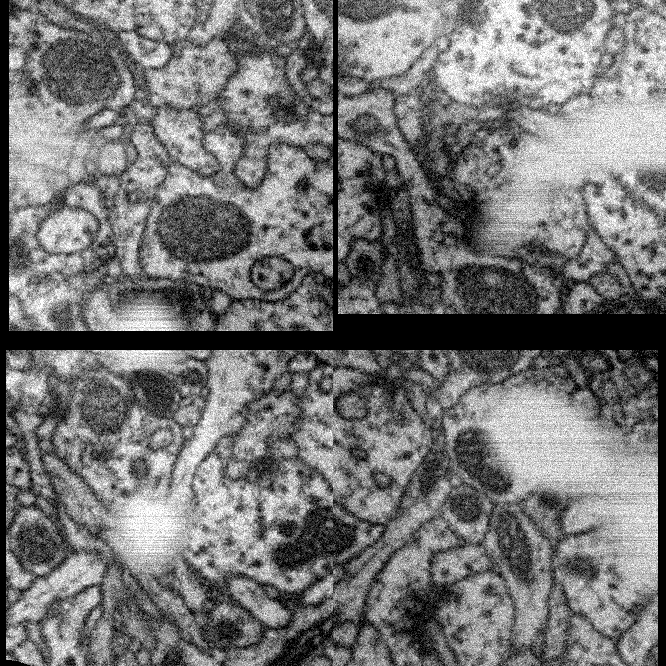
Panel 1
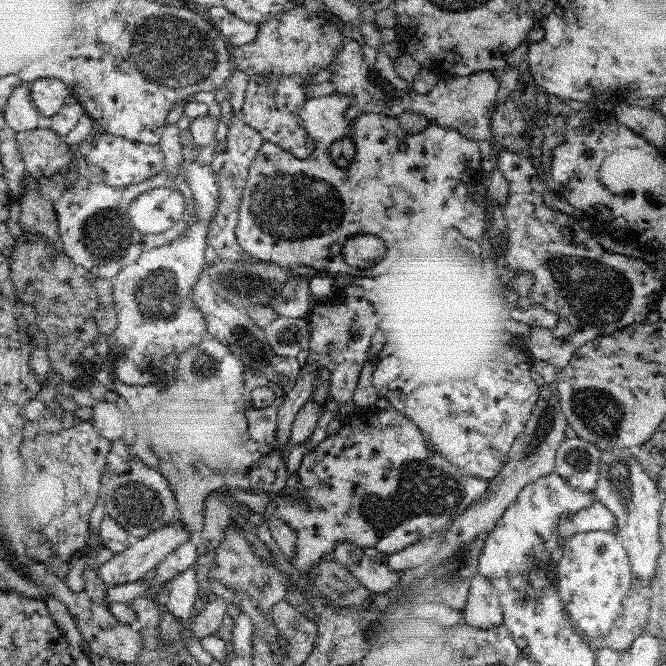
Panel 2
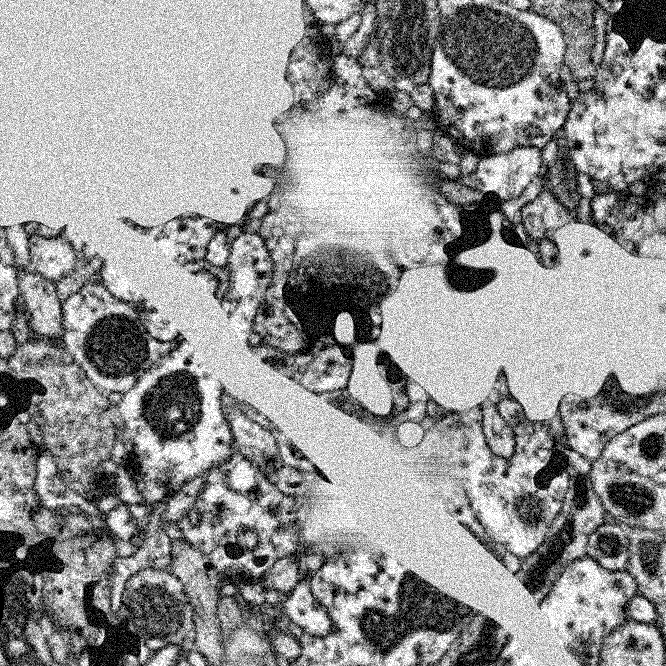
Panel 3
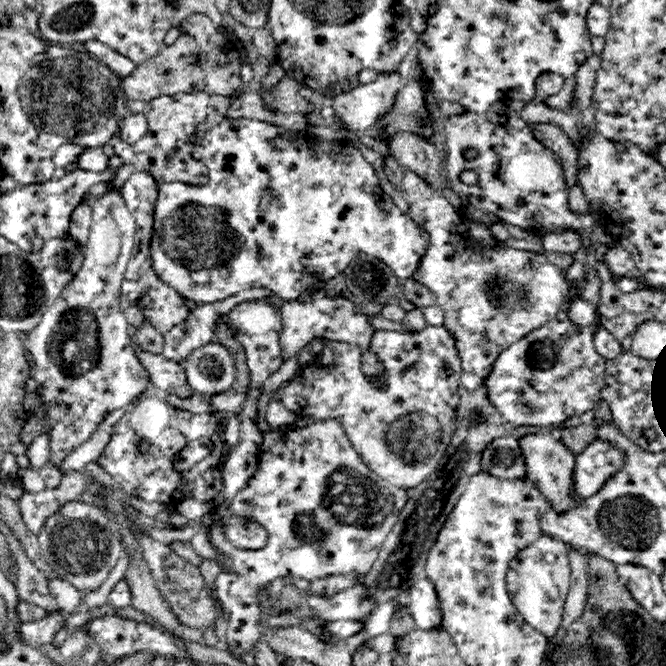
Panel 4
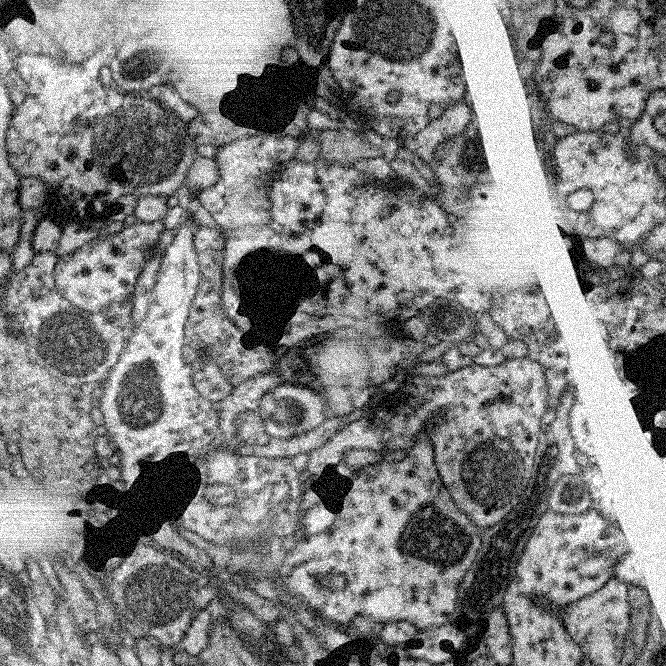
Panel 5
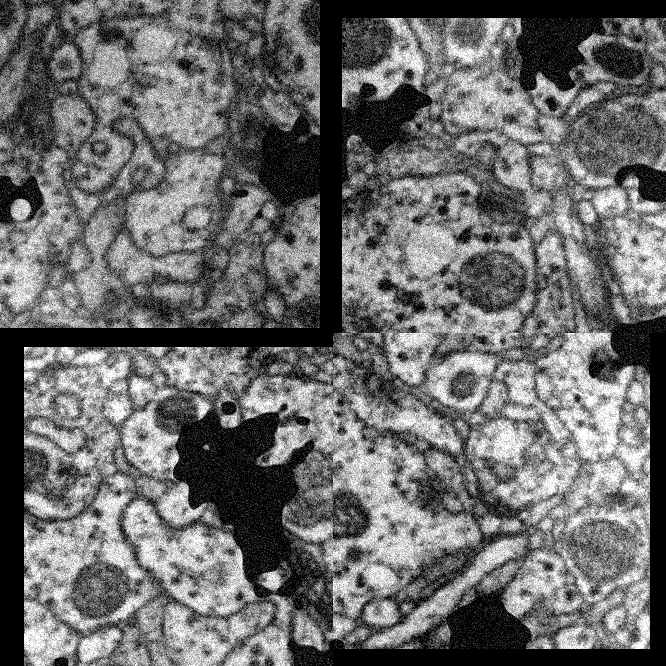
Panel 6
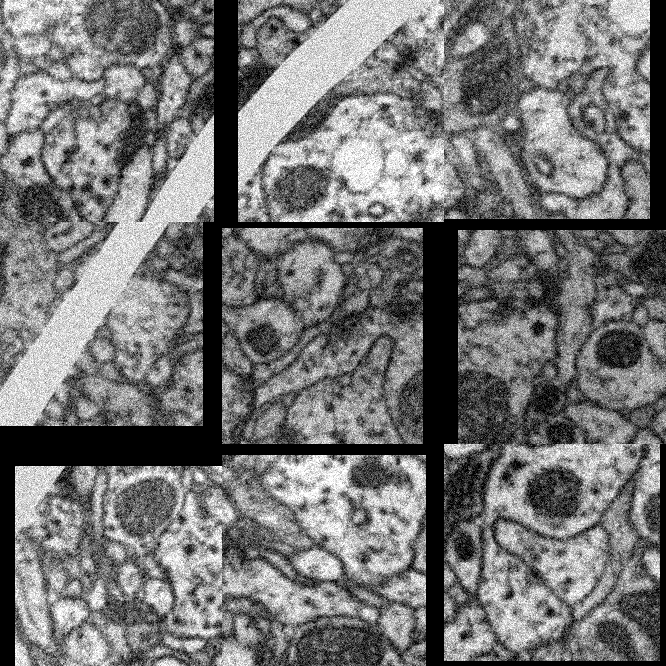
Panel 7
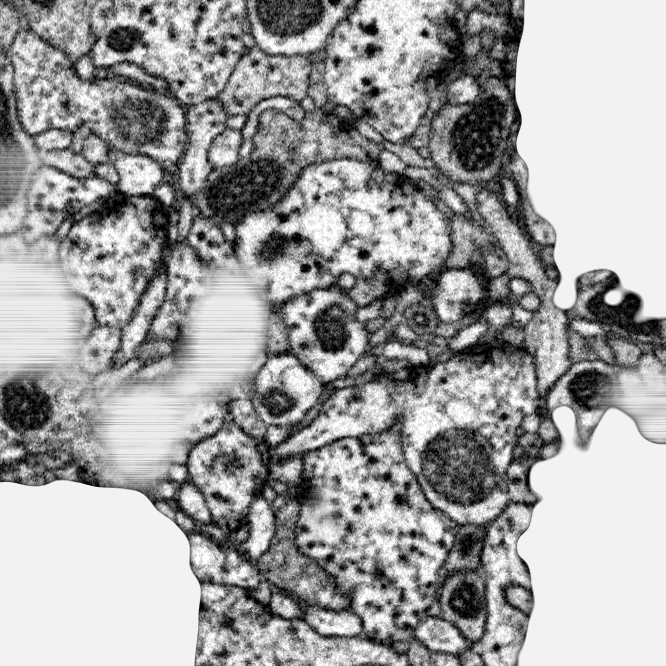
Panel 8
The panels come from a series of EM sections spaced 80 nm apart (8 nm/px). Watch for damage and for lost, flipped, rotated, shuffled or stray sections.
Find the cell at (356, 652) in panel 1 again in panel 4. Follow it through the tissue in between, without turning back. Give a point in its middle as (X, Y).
(425, 607)

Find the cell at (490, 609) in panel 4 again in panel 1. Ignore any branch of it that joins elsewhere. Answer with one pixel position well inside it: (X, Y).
(393, 598)

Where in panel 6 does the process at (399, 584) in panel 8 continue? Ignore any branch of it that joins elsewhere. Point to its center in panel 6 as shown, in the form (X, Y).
(369, 524)

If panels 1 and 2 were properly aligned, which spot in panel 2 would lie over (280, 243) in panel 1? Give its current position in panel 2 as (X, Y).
(373, 219)

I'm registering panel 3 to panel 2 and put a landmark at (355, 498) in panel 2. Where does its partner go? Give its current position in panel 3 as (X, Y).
(359, 616)

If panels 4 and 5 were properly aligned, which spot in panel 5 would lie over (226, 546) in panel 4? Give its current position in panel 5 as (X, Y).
(301, 592)

